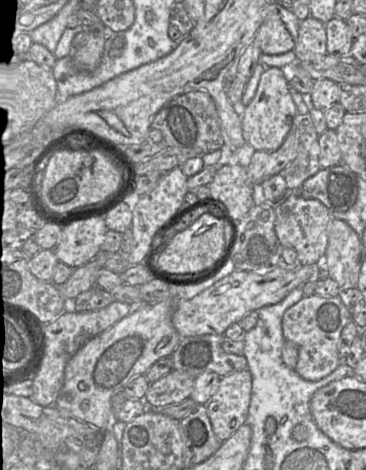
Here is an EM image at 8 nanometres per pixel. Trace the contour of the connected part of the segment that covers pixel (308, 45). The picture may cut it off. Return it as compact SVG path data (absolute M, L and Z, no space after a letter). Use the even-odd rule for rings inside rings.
M313 17L300 22L298 40L293 49L299 63L318 62L327 53L325 24Z

